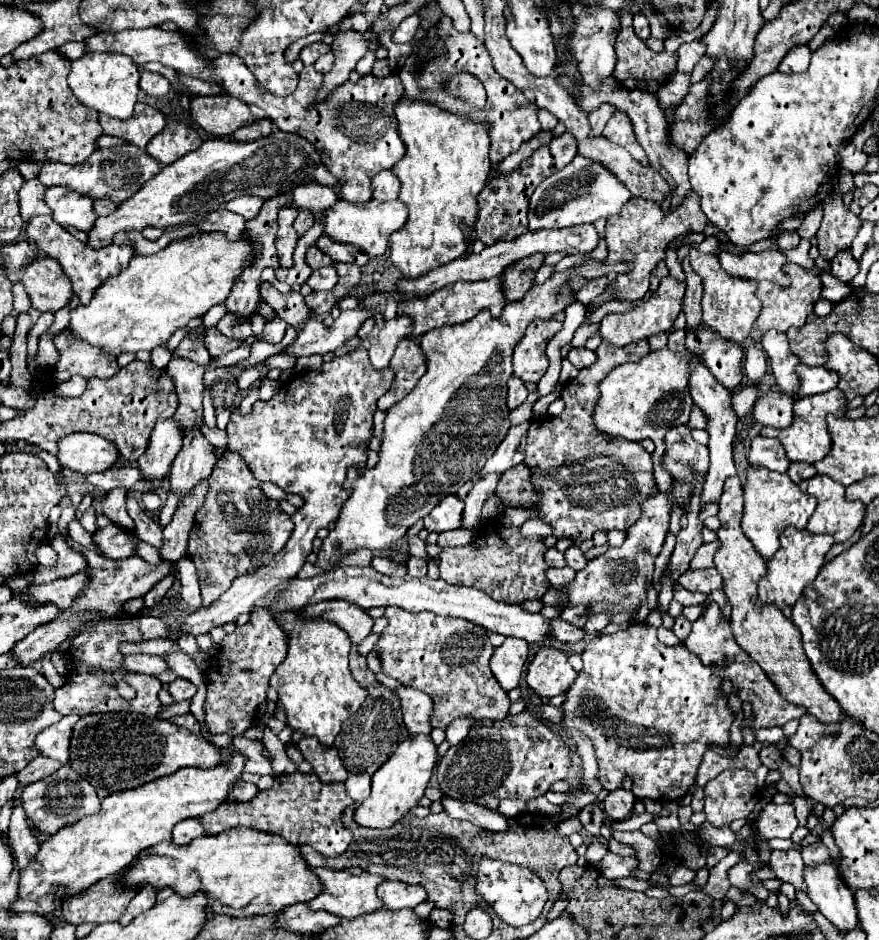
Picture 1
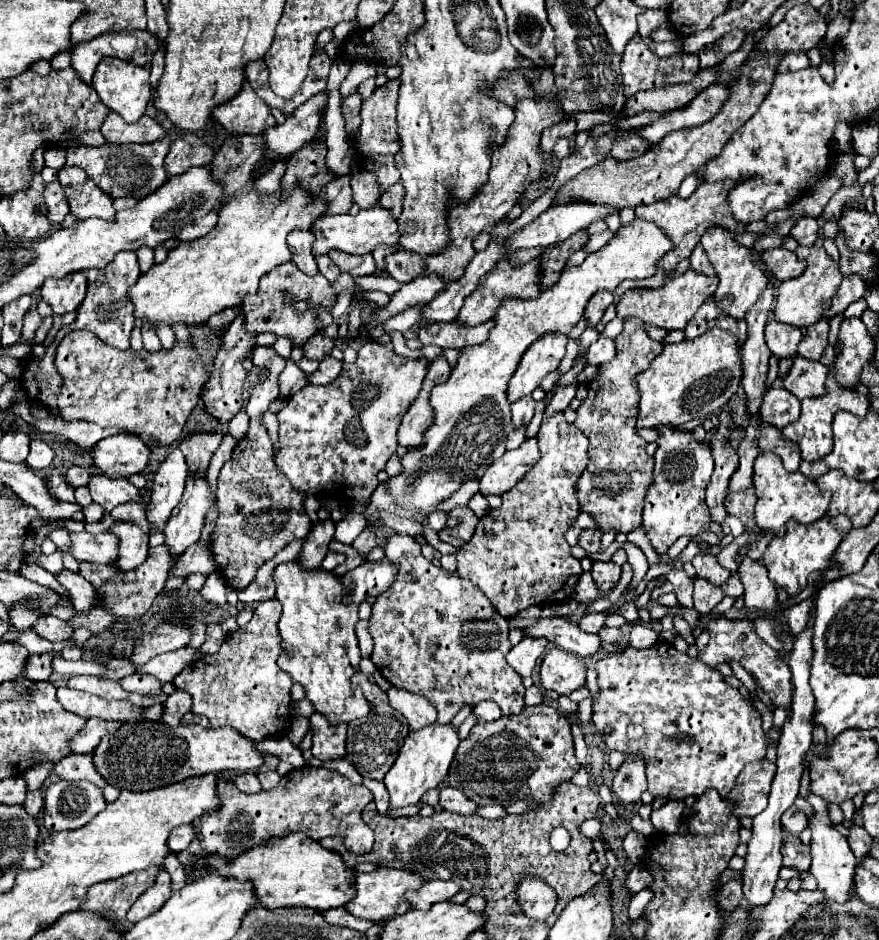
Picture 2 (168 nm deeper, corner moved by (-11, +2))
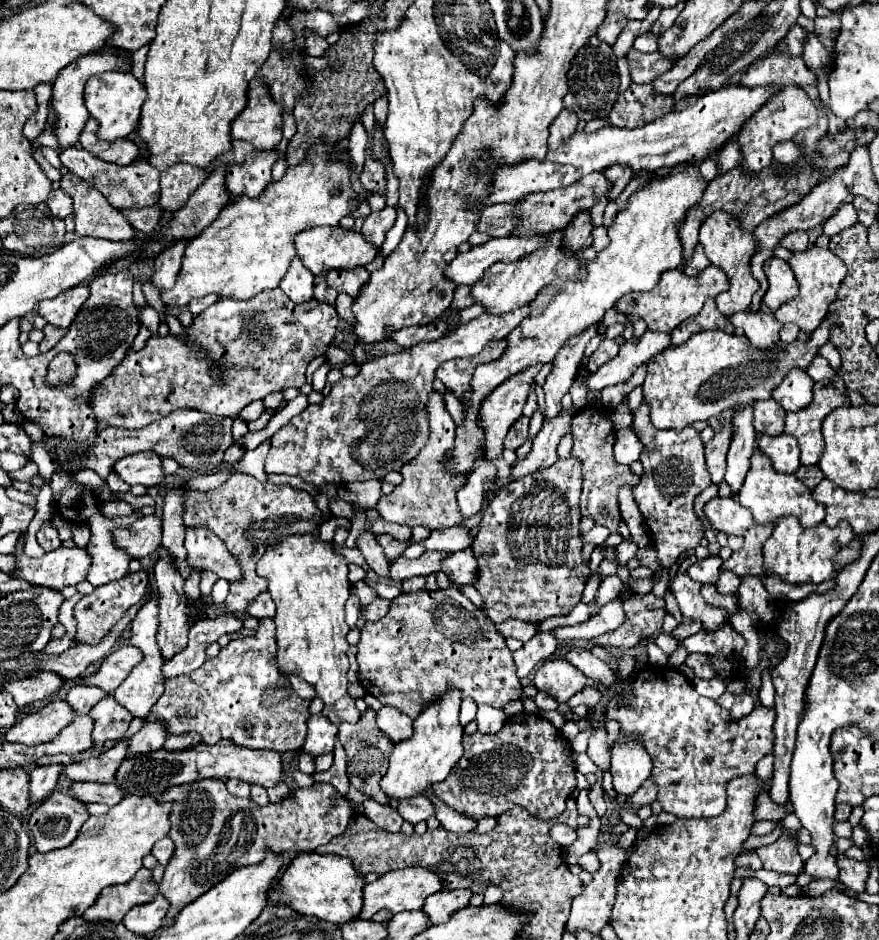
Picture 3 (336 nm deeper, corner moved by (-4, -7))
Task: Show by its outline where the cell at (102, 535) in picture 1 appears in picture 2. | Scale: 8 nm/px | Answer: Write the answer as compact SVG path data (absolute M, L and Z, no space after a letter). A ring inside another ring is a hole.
M113 532L71 534L71 554L79 562L115 564L119 558L119 538Z

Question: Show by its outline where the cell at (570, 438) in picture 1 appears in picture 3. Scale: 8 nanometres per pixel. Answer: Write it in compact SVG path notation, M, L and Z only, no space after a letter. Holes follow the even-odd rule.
M584 407L578 411L578 415L572 421L572 457L580 459L582 463L582 477L584 477L584 487L582 487L582 497L580 497L580 509L582 515L588 515L596 521L596 525L608 527L612 533L618 531L620 523L620 511L618 511L618 487L624 483L636 485L640 477L636 477L630 467L616 463L612 457L612 447L614 447L614 427L610 423L610 411L606 409L594 409L594 407Z

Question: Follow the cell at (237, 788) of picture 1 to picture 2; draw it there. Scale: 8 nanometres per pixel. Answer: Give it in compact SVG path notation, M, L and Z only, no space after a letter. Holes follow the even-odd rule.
M245 772L245 774L237 776L235 786L245 794L255 794L255 792L261 790L261 784L259 784L259 780L257 780L257 776L253 772Z

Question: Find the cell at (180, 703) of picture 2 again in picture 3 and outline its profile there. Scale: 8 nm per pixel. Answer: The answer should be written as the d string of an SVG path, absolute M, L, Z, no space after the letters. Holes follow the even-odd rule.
M146 723L130 741L128 741L128 751L126 757L134 755L144 755L150 751L158 751L166 741L164 727L160 723Z

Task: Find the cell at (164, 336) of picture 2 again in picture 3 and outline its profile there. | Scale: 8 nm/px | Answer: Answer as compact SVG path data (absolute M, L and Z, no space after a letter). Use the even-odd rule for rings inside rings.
M146 305L146 307L142 307L140 309L140 323L142 325L146 325L152 333L156 333L158 331L158 323L160 323L160 315L158 315L158 311L154 309L154 307L150 307L150 305Z

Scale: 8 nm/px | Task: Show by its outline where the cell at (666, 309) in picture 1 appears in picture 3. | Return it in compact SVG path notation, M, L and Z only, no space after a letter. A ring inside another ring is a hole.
M708 265L696 277L688 277L688 275L684 275L684 271L674 269L674 271L666 271L662 275L660 283L652 291L624 295L624 299L620 299L620 307L616 307L616 309L620 313L628 313L628 315L642 317L652 331L670 333L682 321L686 321L688 317L694 317L702 309L702 305L704 305L704 301L708 297L716 297L718 293L726 291L728 287L730 287L730 281L728 281L728 277L724 275L724 271L720 267Z

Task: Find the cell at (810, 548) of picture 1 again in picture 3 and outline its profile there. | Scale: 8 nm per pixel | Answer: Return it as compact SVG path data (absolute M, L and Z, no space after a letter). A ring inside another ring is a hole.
M780 517L774 523L770 539L764 543L764 569L768 575L780 575L786 583L822 583L832 577L834 557L844 543L854 539L852 527L842 521L838 527L828 527L820 523L818 527L804 529L794 517Z

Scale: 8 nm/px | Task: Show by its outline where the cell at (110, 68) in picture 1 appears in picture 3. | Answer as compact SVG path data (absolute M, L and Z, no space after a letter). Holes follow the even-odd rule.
M106 71L106 73L90 77L86 83L86 89L84 89L84 103L86 103L86 109L90 111L90 115L100 125L96 131L96 137L104 139L104 141L128 137L138 127L140 109L142 109L144 99L146 99L144 85L132 73Z

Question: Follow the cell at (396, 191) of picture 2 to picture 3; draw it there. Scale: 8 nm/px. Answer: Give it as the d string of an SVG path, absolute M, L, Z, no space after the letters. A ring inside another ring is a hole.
M386 207L378 213L370 213L364 221L364 227L362 227L364 239L380 249L382 243L384 243L386 233L394 225L394 221L396 221L396 209L394 207Z

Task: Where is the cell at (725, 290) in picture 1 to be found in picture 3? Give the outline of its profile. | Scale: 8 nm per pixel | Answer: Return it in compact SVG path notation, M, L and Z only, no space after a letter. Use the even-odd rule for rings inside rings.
M714 211L712 215L708 215L704 219L704 223L700 227L700 245L704 247L704 253L710 259L710 263L724 269L724 273L730 279L730 289L716 297L718 309L726 317L730 317L732 313L738 313L738 311L746 311L752 303L752 295L758 291L758 281L750 273L750 259L758 251L754 233L744 231L740 227L740 221L736 217L732 217L732 213Z

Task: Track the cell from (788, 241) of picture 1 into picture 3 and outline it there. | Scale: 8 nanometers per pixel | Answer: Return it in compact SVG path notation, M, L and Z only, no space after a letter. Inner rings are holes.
M790 231L788 235L782 237L780 245L790 251L804 251L808 249L808 235L804 231Z

